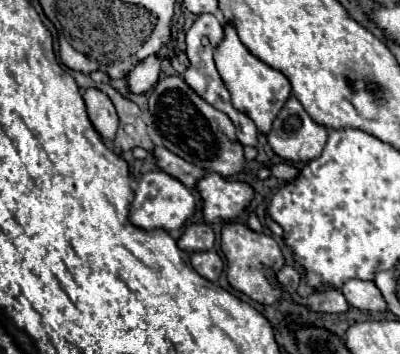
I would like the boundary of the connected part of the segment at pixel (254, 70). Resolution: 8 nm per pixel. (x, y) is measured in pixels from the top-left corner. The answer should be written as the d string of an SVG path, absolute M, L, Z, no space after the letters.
M225 24L225 38L219 44L219 50L215 50L215 64L217 64L217 70L219 70L227 90L231 92L233 106L255 122L259 134L267 136L271 132L271 124L273 124L277 112L283 108L283 104L291 96L289 80L279 70L275 70L275 68L267 66L265 62L261 62L259 58L255 58L241 44L235 28L229 24Z

